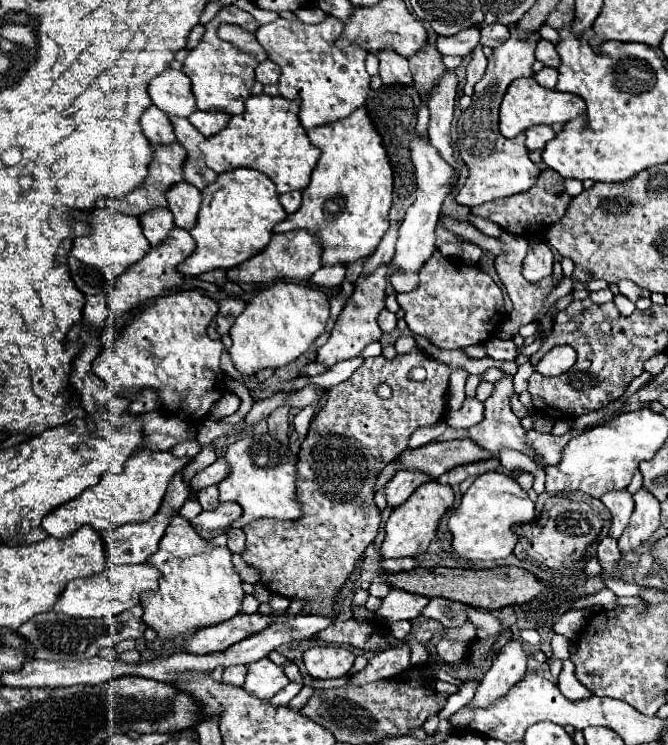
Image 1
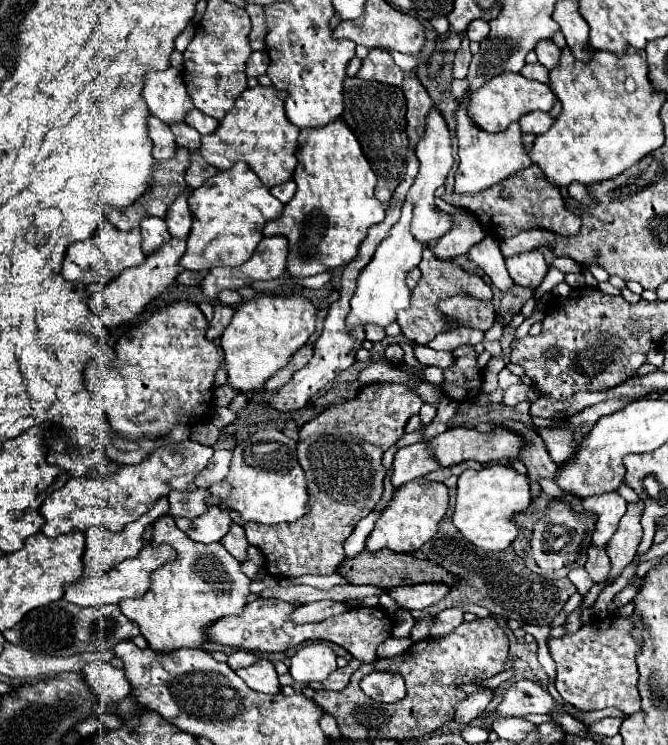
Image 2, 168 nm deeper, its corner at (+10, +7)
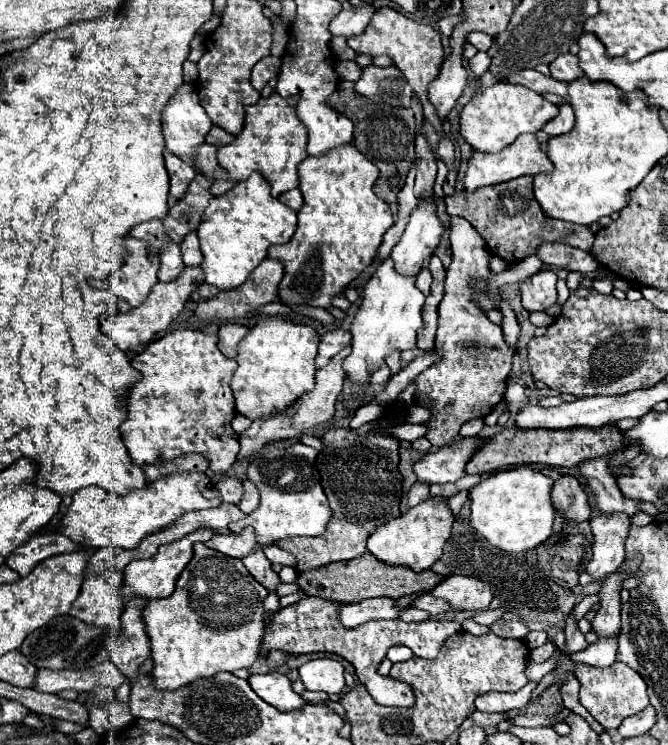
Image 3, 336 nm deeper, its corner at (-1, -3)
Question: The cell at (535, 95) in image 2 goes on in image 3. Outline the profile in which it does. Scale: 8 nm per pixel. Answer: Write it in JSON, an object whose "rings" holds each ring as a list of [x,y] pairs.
{"rings":[[[500,81],[488,89],[480,89],[460,113],[460,133],[476,151],[498,153],[522,133],[536,133],[544,123],[558,115],[558,105],[546,101],[540,93],[524,85]]]}

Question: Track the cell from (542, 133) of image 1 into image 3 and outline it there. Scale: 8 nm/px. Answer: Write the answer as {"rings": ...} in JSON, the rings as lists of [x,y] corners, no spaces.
{"rings":[[[568,103],[560,105],[560,113],[558,117],[554,117],[552,121],[548,121],[542,131],[546,131],[548,135],[564,135],[574,127],[574,111]]]}

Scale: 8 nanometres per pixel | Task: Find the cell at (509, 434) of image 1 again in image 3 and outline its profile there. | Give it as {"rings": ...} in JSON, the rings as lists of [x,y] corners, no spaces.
{"rings":[[[562,475],[552,485],[552,503],[556,509],[564,513],[564,517],[572,523],[580,523],[590,519],[590,505],[584,493],[584,487],[576,477]]]}

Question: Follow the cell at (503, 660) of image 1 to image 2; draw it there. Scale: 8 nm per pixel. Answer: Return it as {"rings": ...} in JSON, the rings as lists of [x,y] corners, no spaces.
{"rings":[[[483,691],[483,693],[473,693],[469,695],[465,701],[461,701],[455,709],[455,723],[459,725],[469,725],[471,721],[475,721],[477,717],[481,717],[481,713],[485,711],[485,707],[491,703],[493,693]]]}

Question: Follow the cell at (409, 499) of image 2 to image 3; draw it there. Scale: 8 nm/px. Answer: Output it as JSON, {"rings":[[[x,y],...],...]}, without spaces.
{"rings":[[[428,497],[420,505],[408,509],[404,515],[384,523],[368,537],[368,551],[390,565],[406,565],[414,571],[424,571],[432,567],[440,555],[442,547],[450,537],[450,529],[454,523],[452,509],[446,497]]]}

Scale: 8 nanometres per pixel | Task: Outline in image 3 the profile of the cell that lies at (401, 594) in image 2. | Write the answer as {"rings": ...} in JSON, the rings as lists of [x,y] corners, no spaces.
{"rings":[[[450,575],[432,589],[432,597],[444,599],[452,611],[482,611],[492,601],[492,589],[476,577]]]}

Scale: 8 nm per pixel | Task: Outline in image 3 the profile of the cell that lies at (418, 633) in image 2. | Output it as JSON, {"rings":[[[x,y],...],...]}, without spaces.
{"rings":[[[304,597],[302,601],[284,607],[276,613],[270,613],[266,617],[266,627],[262,635],[262,647],[266,651],[284,651],[288,655],[300,655],[300,653],[336,653],[350,661],[356,669],[356,675],[360,683],[366,685],[372,699],[384,707],[412,707],[414,705],[414,691],[408,683],[402,683],[392,677],[384,677],[378,673],[378,665],[386,657],[386,651],[394,645],[406,645],[412,649],[416,657],[434,659],[444,645],[444,641],[462,631],[462,625],[456,621],[424,621],[424,623],[404,623],[400,619],[390,621],[370,621],[356,629],[346,629],[336,619],[340,611],[340,603],[324,601],[318,597]]]}

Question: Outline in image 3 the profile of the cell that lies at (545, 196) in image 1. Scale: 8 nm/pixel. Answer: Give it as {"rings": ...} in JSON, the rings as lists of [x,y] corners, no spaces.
{"rings":[[[528,175],[508,183],[500,183],[496,187],[482,187],[480,191],[474,191],[474,193],[468,193],[468,191],[454,193],[450,197],[444,197],[446,211],[448,215],[458,215],[470,221],[486,241],[488,251],[492,255],[502,257],[508,263],[518,263],[524,257],[532,255],[536,247],[542,245],[544,241],[558,241],[558,243],[578,247],[582,251],[590,251],[594,243],[594,233],[590,231],[590,227],[548,217],[534,197],[532,181],[534,177]]]}

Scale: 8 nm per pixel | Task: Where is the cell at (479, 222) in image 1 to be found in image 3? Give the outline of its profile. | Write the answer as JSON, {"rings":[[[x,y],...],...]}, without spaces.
{"rings":[[[382,7],[374,13],[372,23],[364,29],[362,35],[348,37],[348,45],[356,53],[366,53],[366,55],[372,55],[372,57],[390,55],[394,59],[394,65],[406,75],[408,83],[412,85],[414,93],[420,99],[425,118],[434,126],[436,133],[441,137],[437,152],[450,169],[443,185],[443,191],[445,195],[452,195],[455,192],[457,178],[457,173],[452,170],[455,161],[455,147],[453,142],[445,135],[443,124],[436,114],[435,107],[428,100],[428,84],[438,75],[438,69],[444,61],[440,33],[430,25],[422,25],[422,23],[416,23],[416,21],[404,17],[402,13],[398,13],[392,7]]]}

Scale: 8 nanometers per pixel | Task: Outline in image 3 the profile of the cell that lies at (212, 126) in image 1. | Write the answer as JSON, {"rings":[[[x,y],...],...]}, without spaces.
{"rings":[[[214,125],[214,127],[210,129],[210,133],[206,135],[206,141],[212,143],[212,145],[228,145],[228,143],[234,141],[234,137],[232,137],[230,133],[226,133],[224,129],[220,129],[220,127]]]}

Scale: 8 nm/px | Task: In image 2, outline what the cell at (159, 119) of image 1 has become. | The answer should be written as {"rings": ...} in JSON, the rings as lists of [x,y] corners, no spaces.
{"rings":[[[149,117],[149,137],[153,141],[153,157],[157,161],[165,161],[173,157],[177,145],[175,145],[175,137],[169,125],[165,125],[157,117]]]}

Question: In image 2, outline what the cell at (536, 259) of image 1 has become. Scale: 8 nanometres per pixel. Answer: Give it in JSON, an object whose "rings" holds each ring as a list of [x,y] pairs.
{"rings":[[[537,249],[507,257],[505,265],[507,265],[507,271],[513,277],[515,285],[531,287],[531,289],[537,289],[541,285],[543,277],[547,275],[547,269],[549,269],[541,251],[537,251]]]}

